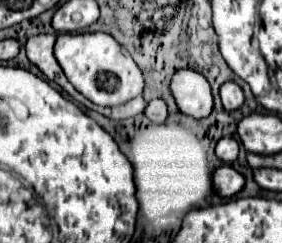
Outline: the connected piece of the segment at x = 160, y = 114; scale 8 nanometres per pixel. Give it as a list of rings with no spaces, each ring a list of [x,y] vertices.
[[[161,98],[151,100],[147,104],[147,108],[145,108],[145,116],[149,120],[153,120],[153,122],[165,122],[167,120],[167,104],[165,104],[165,100],[161,100]]]

